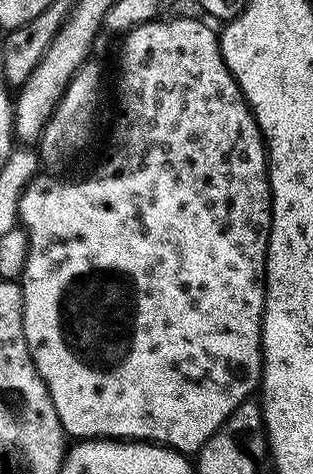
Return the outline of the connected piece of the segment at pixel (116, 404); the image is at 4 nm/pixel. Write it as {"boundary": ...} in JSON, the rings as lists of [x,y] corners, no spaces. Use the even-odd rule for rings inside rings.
{"boundary":[[[156,18],[146,23],[136,23],[135,27],[122,37],[123,45],[119,48],[119,77],[115,84],[119,87],[119,108],[123,113],[115,120],[115,129],[111,132],[111,140],[115,145],[107,156],[107,161],[92,176],[84,180],[58,180],[55,176],[36,175],[27,183],[19,198],[18,223],[27,234],[27,246],[35,246],[33,258],[27,258],[23,267],[21,283],[23,286],[23,329],[25,342],[29,346],[29,354],[49,390],[49,398],[53,398],[53,406],[59,415],[63,431],[76,441],[81,440],[146,440],[152,444],[161,444],[165,448],[174,448],[184,454],[198,453],[199,447],[215,431],[225,423],[229,414],[237,410],[260,387],[263,374],[263,307],[267,297],[267,239],[271,233],[271,183],[267,181],[267,149],[263,142],[255,117],[251,115],[243,92],[240,91],[231,72],[228,71],[219,50],[219,37],[207,24],[199,20],[163,20]]]}

